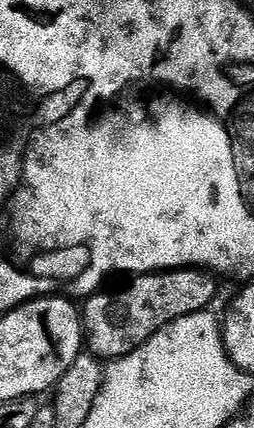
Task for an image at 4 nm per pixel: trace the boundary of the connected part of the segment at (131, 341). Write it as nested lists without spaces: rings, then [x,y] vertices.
[[[180,267],[174,271],[150,271],[148,275],[134,275],[121,291],[121,299],[113,295],[94,293],[83,303],[83,343],[88,354],[102,361],[122,359],[130,355],[139,345],[146,343],[154,333],[184,315],[210,310],[217,295],[218,280],[208,270],[196,267]]]

